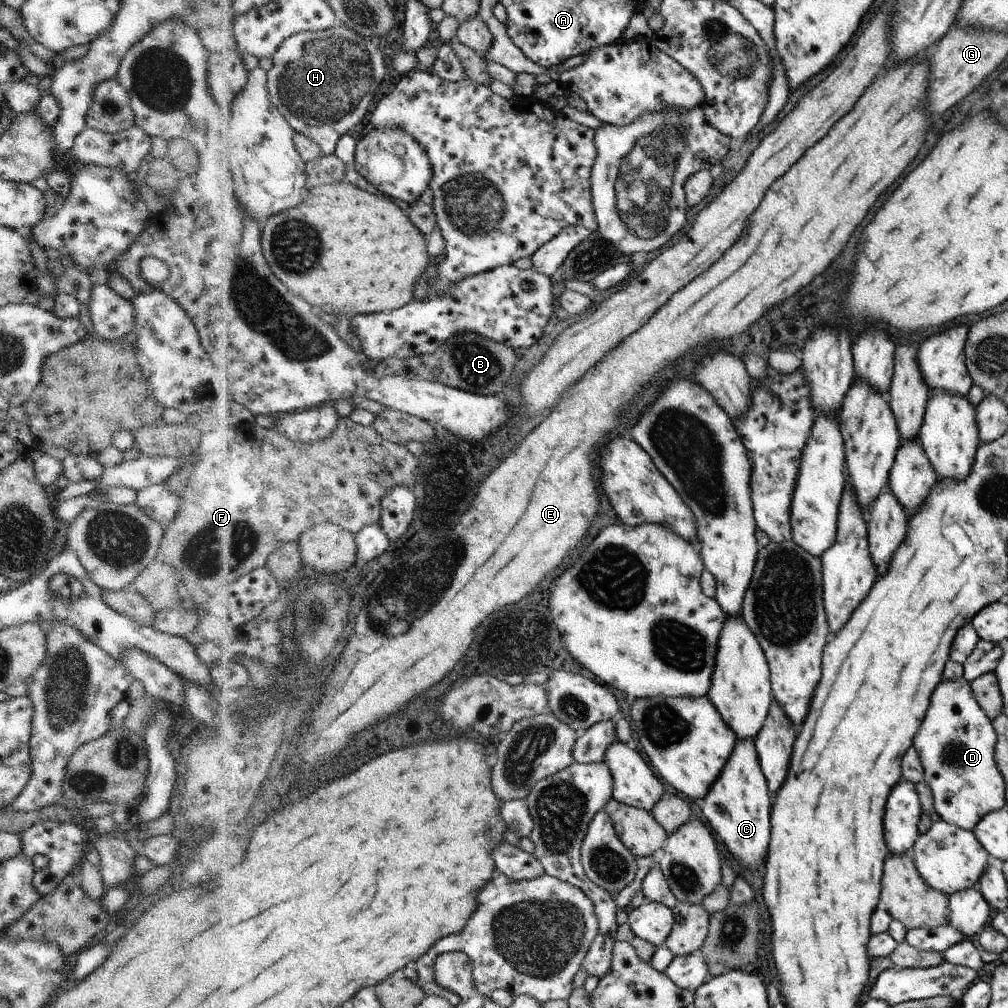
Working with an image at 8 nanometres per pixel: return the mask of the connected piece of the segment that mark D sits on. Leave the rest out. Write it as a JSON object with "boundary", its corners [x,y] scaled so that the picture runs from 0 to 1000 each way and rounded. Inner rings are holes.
{"boundary":[[[956,672],[950,675],[936,674],[929,692],[925,692],[925,704],[921,704],[917,724],[909,728],[909,746],[917,762],[917,774],[926,788],[928,807],[937,814],[966,825],[970,817],[980,807],[997,802],[999,799],[998,773],[991,764],[987,753],[987,741],[990,725],[986,715],[971,699],[963,678]]]}

